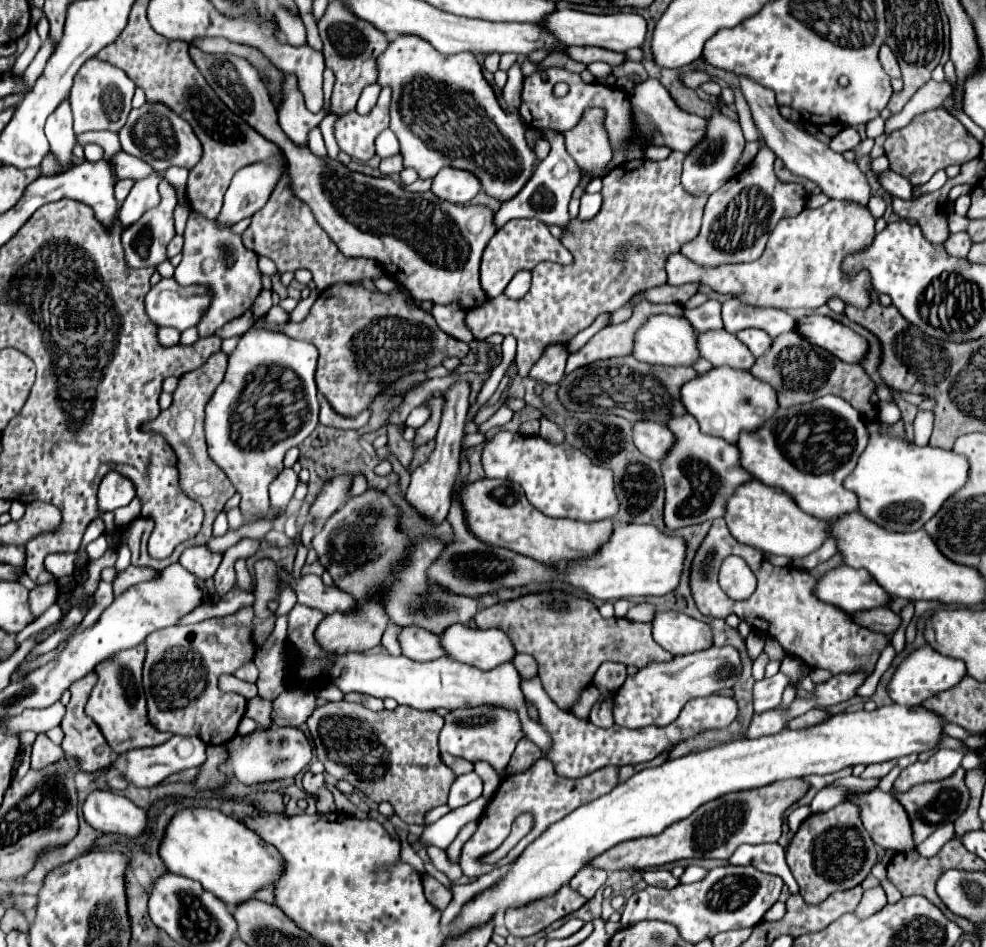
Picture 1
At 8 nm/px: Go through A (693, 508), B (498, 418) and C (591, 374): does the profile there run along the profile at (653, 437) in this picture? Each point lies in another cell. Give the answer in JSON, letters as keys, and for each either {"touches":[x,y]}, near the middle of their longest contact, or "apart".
{"A":{"touches":[674,441]},"B":"apart","C":{"touches":[652,420]}}

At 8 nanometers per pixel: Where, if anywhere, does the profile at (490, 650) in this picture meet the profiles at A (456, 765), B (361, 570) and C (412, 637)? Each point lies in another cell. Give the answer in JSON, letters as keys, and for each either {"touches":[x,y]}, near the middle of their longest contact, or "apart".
{"A":"apart","B":{"touches":[453,624]},"C":{"touches":[443,646]}}

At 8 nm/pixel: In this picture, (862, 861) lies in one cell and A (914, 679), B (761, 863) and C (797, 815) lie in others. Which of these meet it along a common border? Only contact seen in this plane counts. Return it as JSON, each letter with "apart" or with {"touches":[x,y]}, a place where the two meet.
{"A":"apart","B":{"touches":[790,871]},"C":{"touches":[803,821]}}

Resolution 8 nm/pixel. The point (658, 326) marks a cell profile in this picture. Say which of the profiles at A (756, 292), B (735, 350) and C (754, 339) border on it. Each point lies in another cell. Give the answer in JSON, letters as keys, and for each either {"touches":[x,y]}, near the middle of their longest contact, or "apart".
{"A":"apart","B":{"touches":[697,345]},"C":"apart"}

